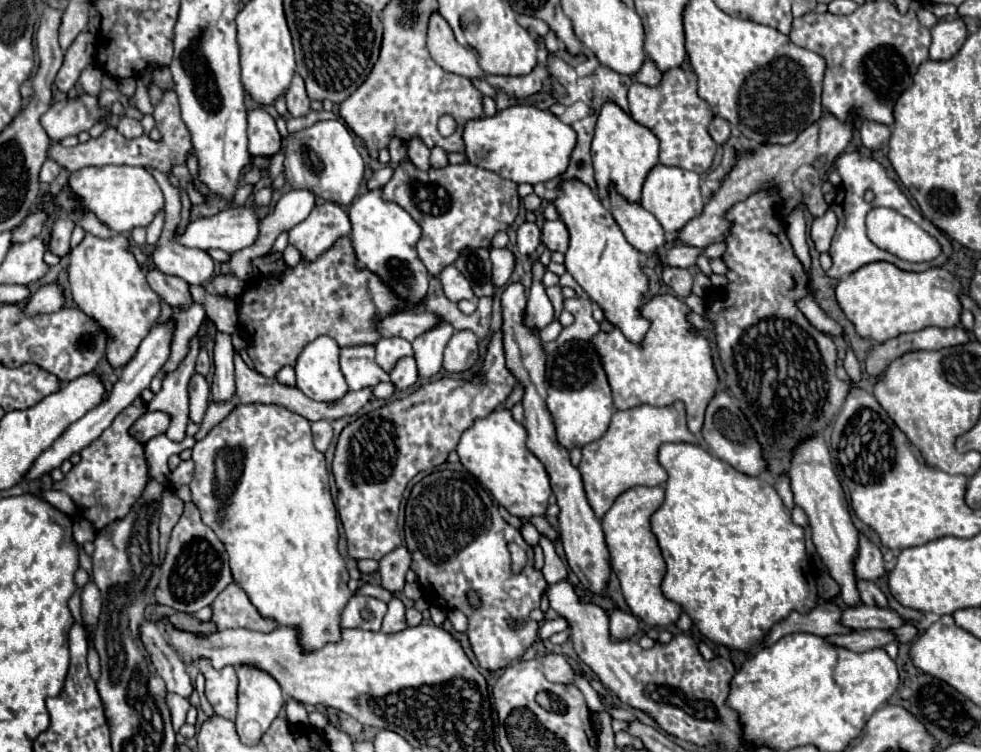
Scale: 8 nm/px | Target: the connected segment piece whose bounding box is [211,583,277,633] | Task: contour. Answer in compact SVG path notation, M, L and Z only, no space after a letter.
M229 583L211 603L211 609L213 609L211 621L217 625L219 631L231 627L245 627L251 631L269 633L277 627L271 619L263 619L257 613L257 609L251 605L249 597L237 583Z

